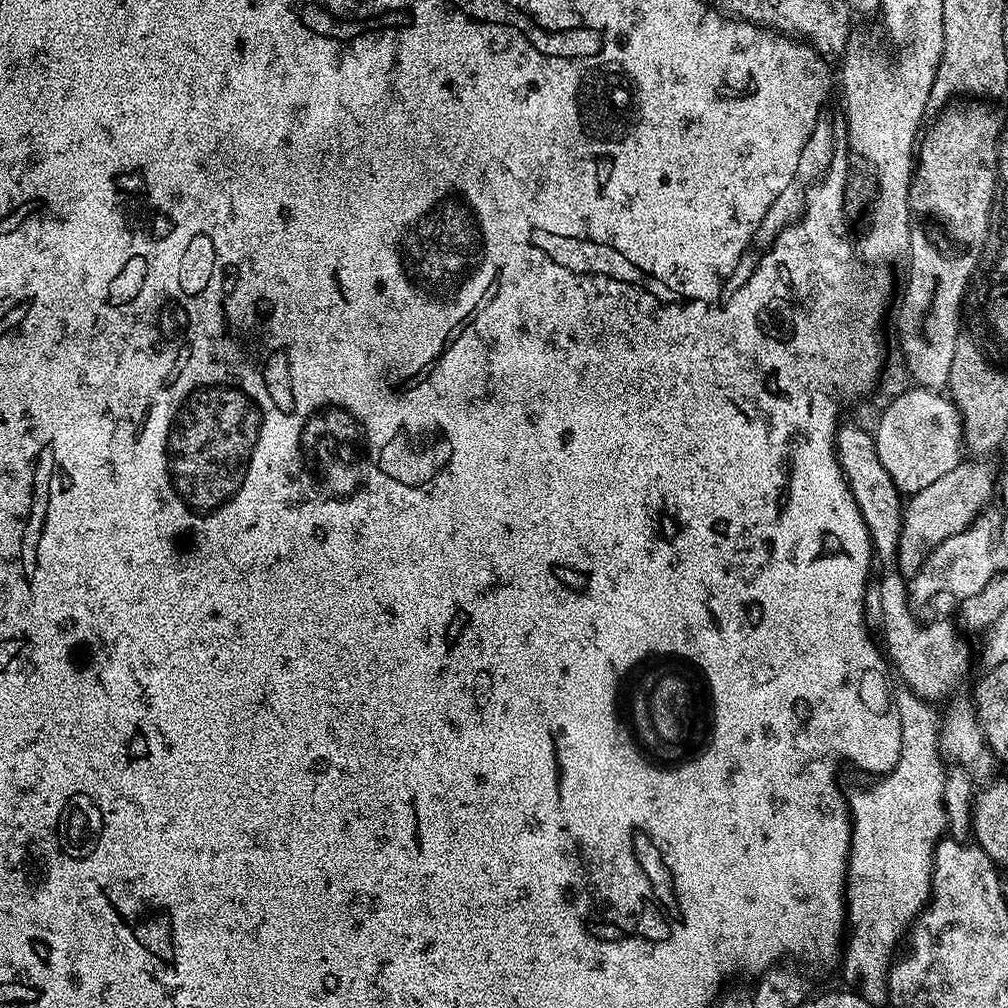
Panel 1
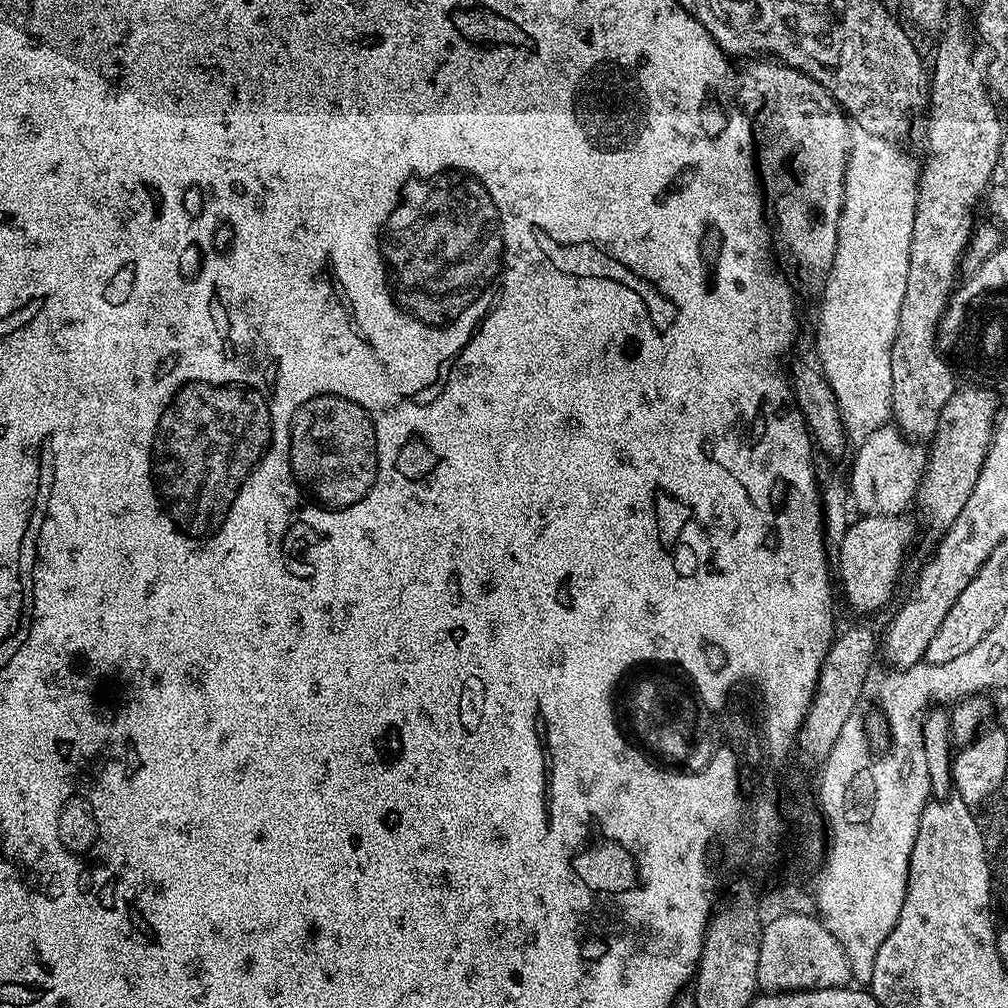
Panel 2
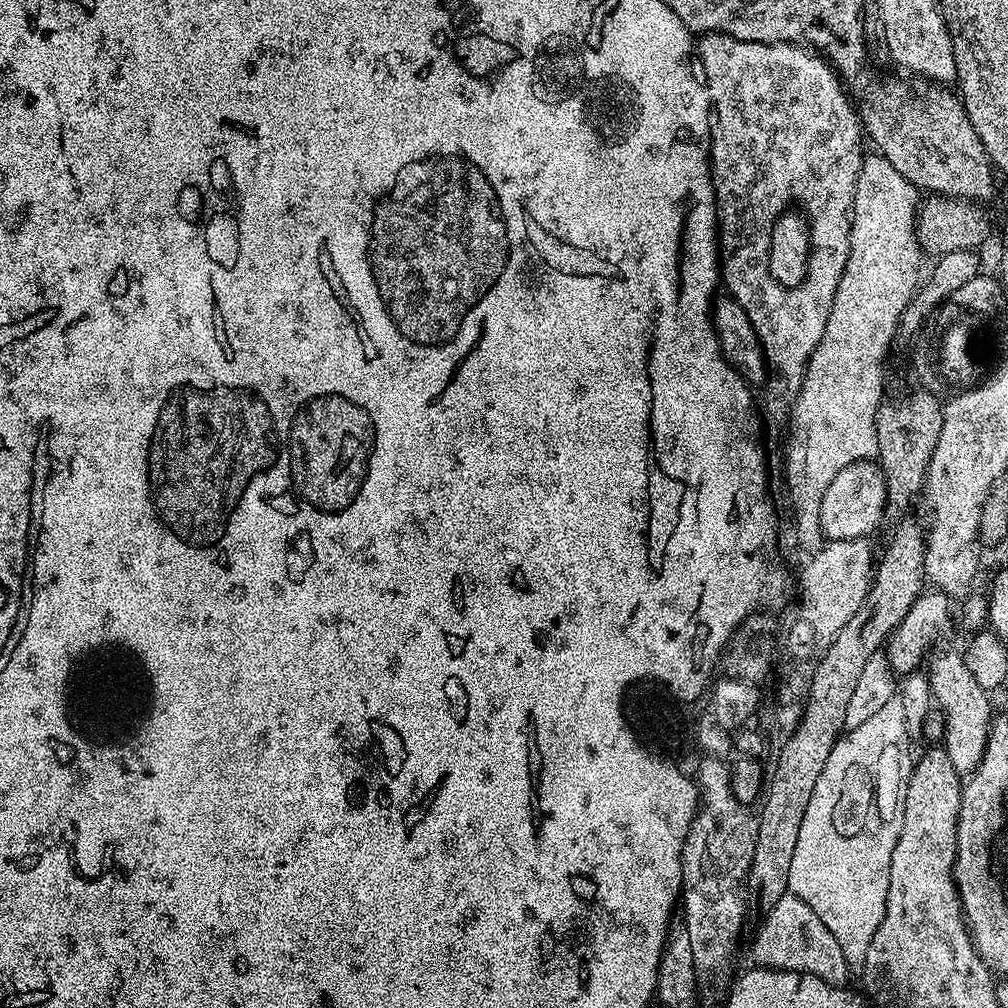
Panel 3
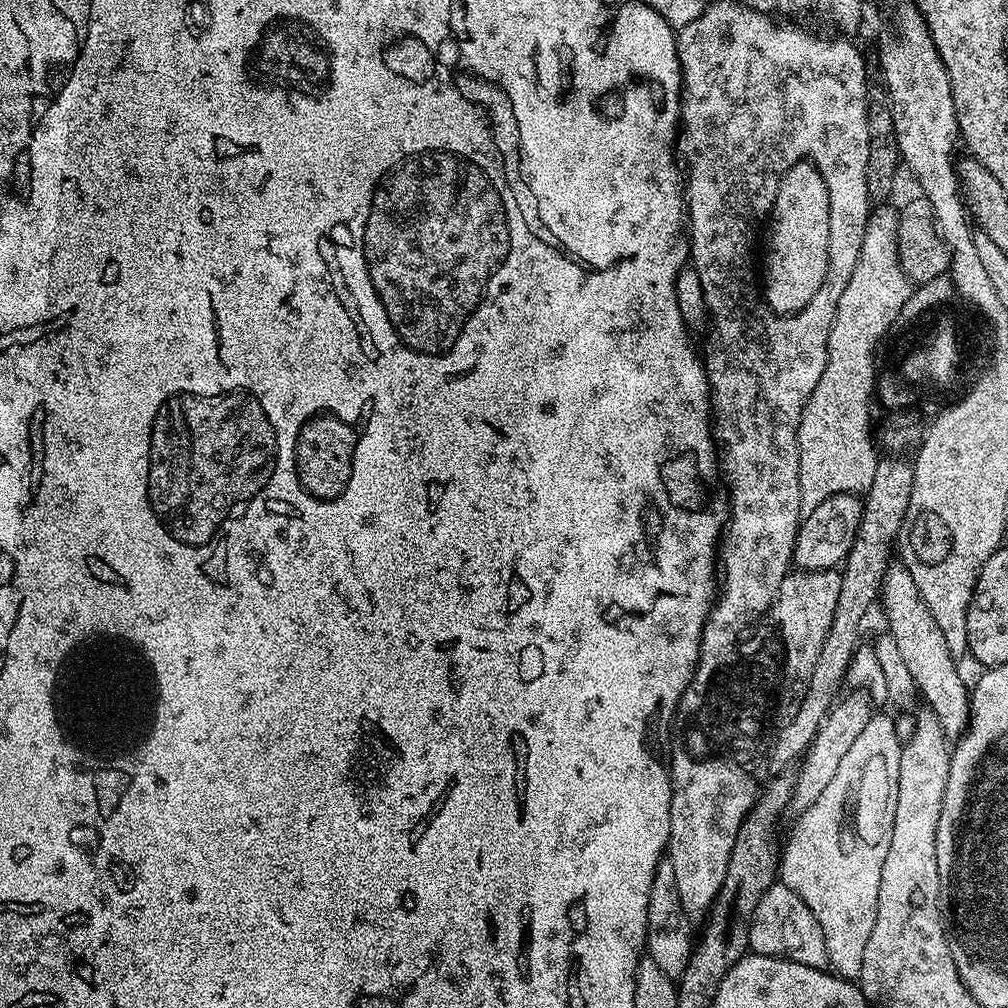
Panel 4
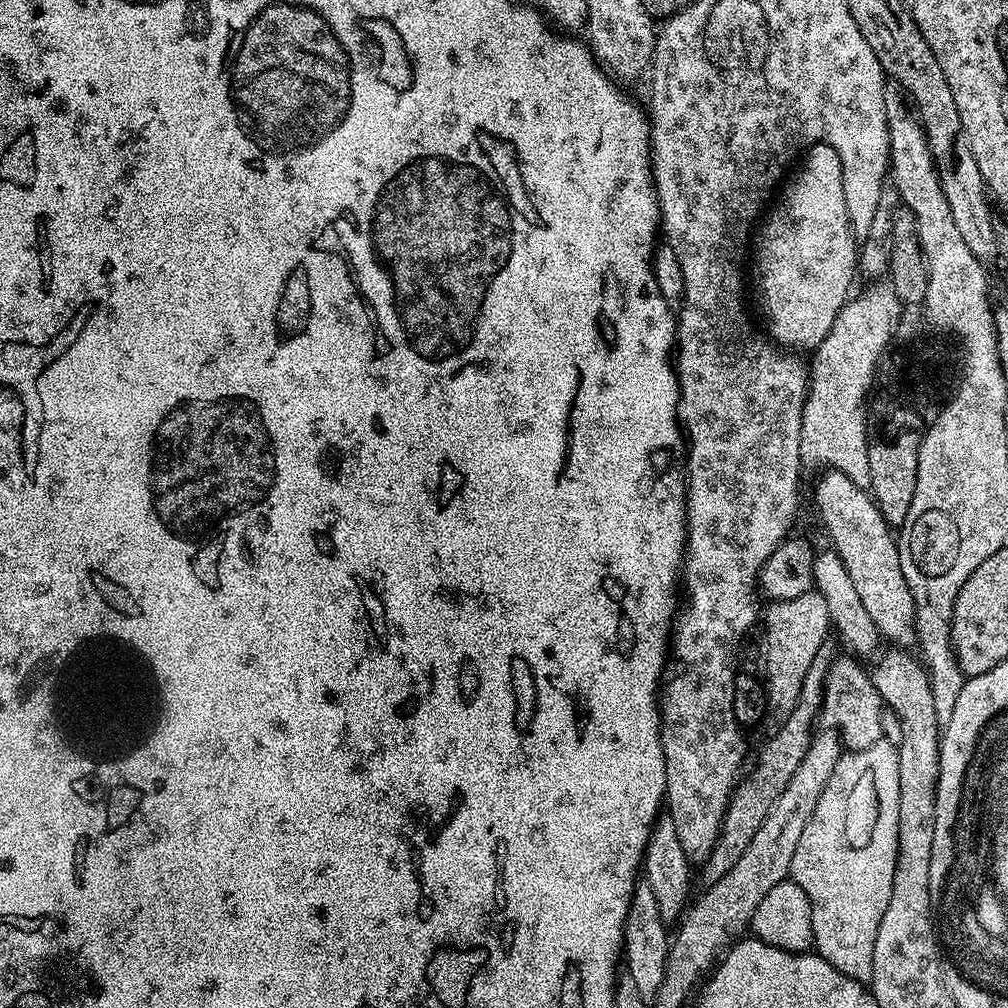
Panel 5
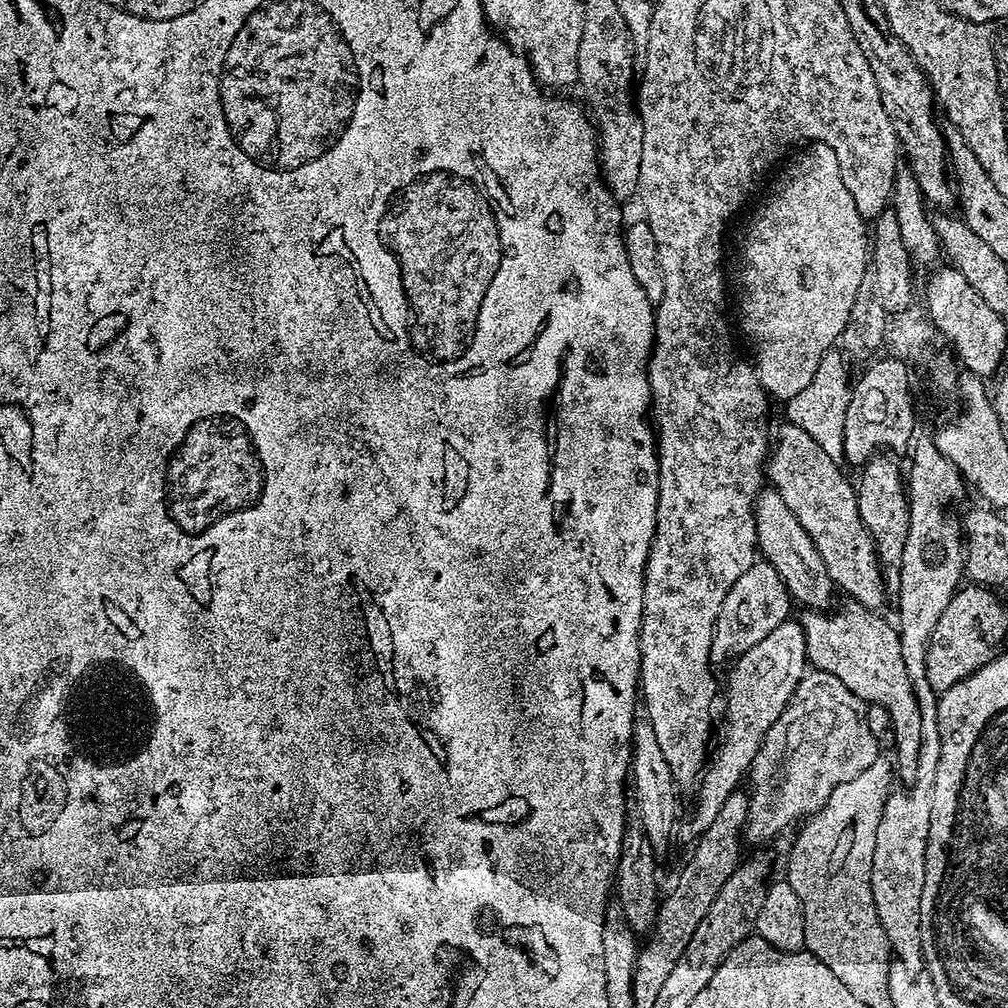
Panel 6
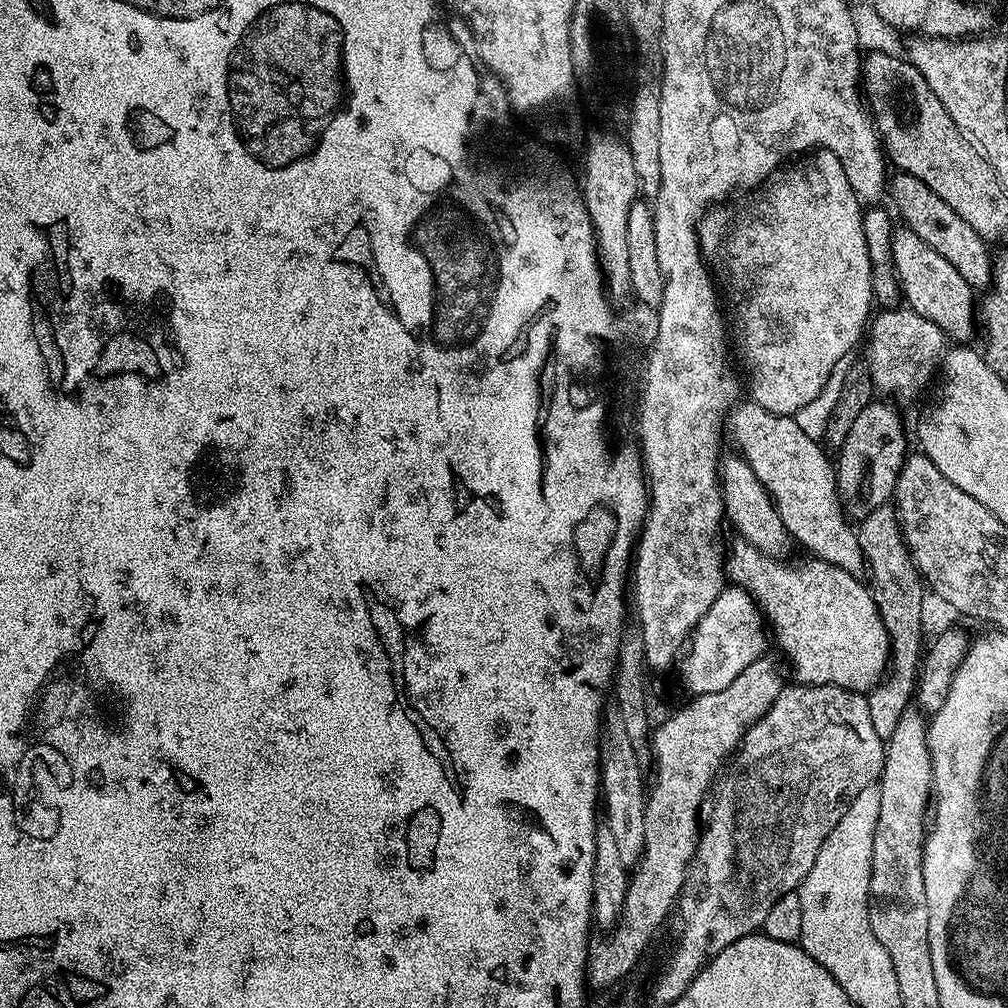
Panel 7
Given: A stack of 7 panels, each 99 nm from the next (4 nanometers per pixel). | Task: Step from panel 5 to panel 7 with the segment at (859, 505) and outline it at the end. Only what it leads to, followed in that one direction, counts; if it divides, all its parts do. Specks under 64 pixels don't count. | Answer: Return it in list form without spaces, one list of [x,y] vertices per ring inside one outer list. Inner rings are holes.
[[[751,398],[741,399],[733,404],[732,411],[726,417],[726,432],[727,435],[732,435],[732,440],[736,443],[735,451],[744,458],[750,469],[754,470],[758,481],[764,484],[772,496],[791,539],[797,545],[800,543],[802,547],[809,548],[812,551],[809,553],[815,559],[825,560],[850,574],[860,576],[866,567],[857,529],[844,515],[844,506],[840,502],[840,495],[836,493],[836,469],[830,456],[828,460],[829,453],[822,447],[821,441],[810,438],[810,434],[805,434],[793,417],[774,414],[758,406]]]

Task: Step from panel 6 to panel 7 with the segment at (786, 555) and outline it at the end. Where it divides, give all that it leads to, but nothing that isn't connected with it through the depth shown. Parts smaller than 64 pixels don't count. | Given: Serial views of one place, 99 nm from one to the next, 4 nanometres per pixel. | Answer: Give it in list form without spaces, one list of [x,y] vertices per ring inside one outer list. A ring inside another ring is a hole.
[[[731,454],[721,461],[721,492],[724,500],[725,519],[737,528],[741,539],[762,550],[768,556],[782,558],[792,547],[792,539],[786,530],[785,523],[782,522],[781,515],[778,514],[776,504],[772,496],[765,489],[764,484],[758,481],[754,470],[745,462],[744,458]]]

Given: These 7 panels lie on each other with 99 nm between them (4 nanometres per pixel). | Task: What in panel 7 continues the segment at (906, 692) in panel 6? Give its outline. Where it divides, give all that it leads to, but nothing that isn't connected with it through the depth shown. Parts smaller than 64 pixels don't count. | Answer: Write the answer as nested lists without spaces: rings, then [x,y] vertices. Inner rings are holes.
[[[736,538],[726,552],[726,576],[737,588],[745,588],[764,613],[774,644],[792,663],[795,679],[801,684],[837,684],[851,692],[867,694],[885,679],[889,669],[889,638],[879,616],[872,591],[860,576],[850,574],[825,560],[807,558],[793,564],[768,556],[741,538]]]

